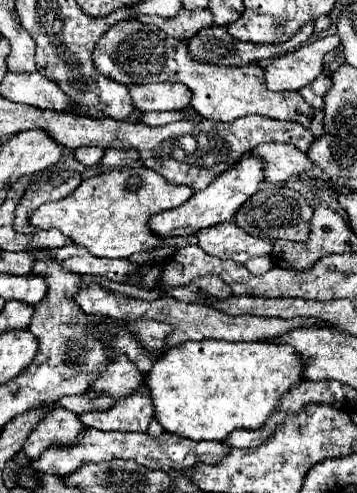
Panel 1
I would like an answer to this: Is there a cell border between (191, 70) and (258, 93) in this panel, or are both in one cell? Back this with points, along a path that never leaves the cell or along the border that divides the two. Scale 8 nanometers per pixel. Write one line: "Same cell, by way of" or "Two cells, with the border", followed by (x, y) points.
Same cell, by way of (208, 71), (246, 91), (255, 86)

